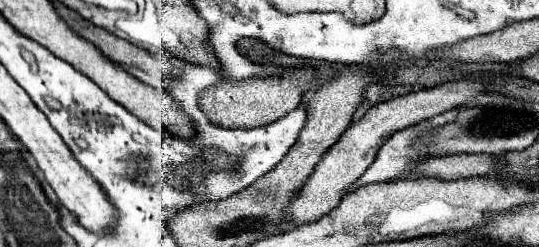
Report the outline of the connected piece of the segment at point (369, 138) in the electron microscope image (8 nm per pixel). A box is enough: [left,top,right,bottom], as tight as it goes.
[285,81,487,225]

